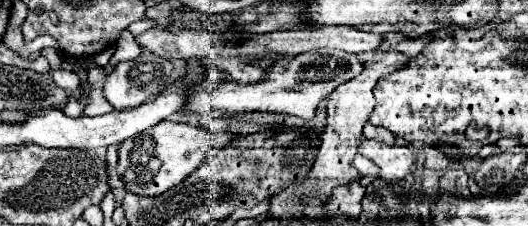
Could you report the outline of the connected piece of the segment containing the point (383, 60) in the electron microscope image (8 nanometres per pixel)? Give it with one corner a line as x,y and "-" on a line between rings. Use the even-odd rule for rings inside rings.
369,51
369,53
361,53
361,63
363,63
363,71
351,79
349,83
343,83
339,89
335,89
329,95
327,101
327,125
321,133
321,145
319,145
319,153
317,159
311,167
311,173
307,175
307,179
301,183
301,195
317,195
319,205
325,205
331,197
331,191
339,185
347,185
355,179
359,179
359,173
351,167
353,157
359,151
359,141
363,139
363,125
367,123
373,107
369,107
369,101
373,99
373,89
379,81
381,75
399,71
403,67
407,67
409,57
405,53
399,51

